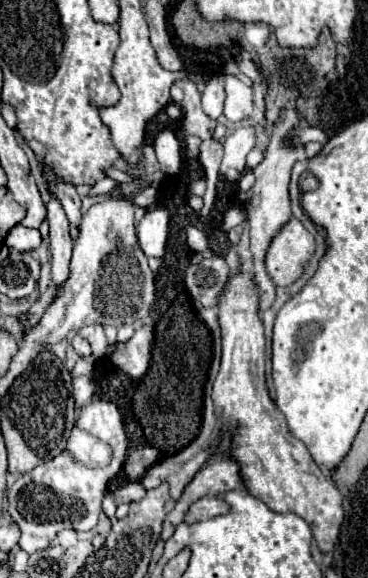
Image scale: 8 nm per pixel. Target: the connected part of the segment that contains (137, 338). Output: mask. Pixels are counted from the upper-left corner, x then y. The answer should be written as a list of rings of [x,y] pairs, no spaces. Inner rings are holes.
[[[147,323],[141,329],[137,329],[135,335],[127,343],[117,343],[109,347],[107,355],[129,377],[139,379],[145,375],[149,367],[151,345],[153,345],[153,323]]]

